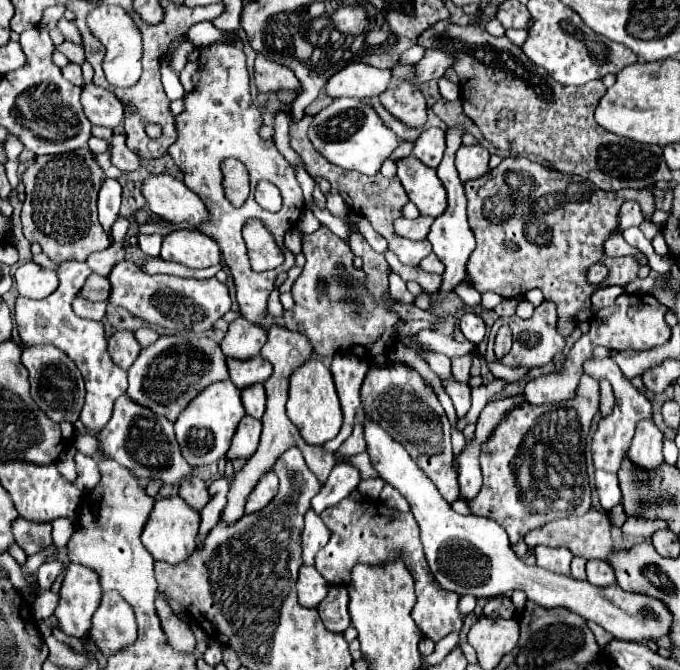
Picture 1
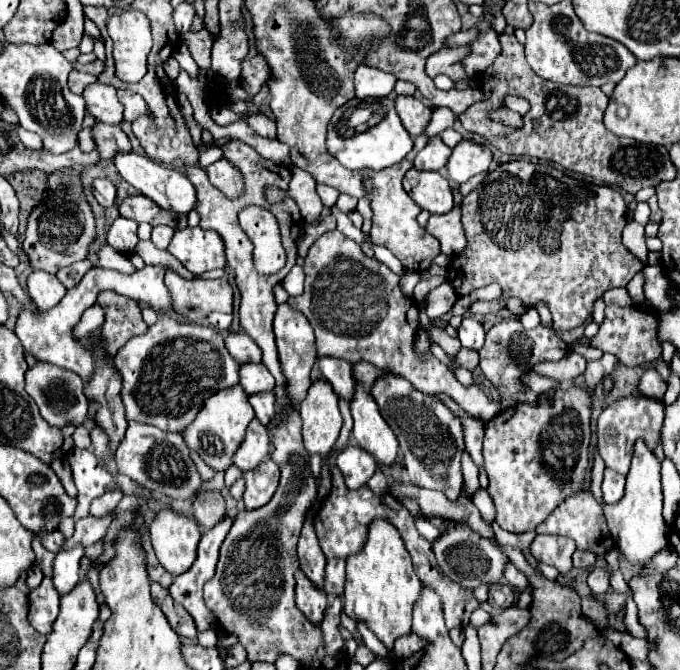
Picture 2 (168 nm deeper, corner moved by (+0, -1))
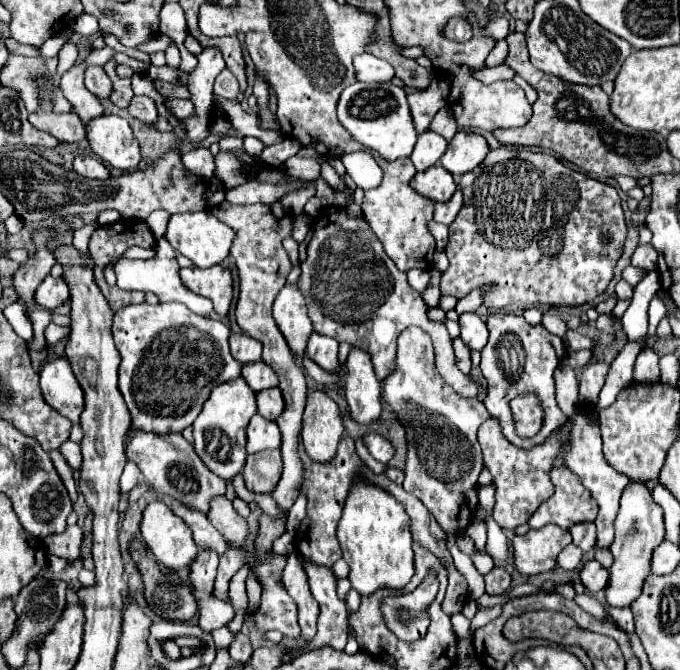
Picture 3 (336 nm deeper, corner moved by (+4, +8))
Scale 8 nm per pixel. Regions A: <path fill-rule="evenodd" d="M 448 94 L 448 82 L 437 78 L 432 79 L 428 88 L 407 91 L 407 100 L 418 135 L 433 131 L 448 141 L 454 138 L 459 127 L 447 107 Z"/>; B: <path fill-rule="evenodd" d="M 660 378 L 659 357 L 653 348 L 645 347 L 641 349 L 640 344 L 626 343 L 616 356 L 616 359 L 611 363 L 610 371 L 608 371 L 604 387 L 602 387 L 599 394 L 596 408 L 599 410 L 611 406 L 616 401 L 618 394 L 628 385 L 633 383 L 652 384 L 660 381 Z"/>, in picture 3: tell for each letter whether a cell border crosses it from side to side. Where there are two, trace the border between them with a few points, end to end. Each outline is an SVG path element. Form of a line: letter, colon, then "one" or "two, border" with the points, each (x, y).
A: two, border (446, 107), (442, 107), (433, 116), (430, 123), (431, 130)
B: two, border (641, 349), (633, 364), (632, 376), (635, 382)

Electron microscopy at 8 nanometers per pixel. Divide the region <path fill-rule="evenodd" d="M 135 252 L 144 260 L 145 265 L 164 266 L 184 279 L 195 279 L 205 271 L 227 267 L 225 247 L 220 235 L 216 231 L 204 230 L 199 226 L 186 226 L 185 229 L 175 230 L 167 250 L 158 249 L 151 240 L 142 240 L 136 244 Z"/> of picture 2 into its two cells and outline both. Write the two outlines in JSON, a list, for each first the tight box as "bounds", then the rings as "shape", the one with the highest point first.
[{"bounds":[167,226,227,276],"shape":[[[199,226],[175,230],[167,251],[196,276],[227,267],[225,247],[220,235]]]},{"bounds":[135,241,197,279],"shape":[[[138,241],[135,247],[135,252],[141,259],[144,260],[145,265],[161,265],[165,269],[174,271],[177,275],[184,279],[195,279],[197,276],[190,271],[187,271],[169,251],[158,249],[153,245],[152,241]]]}]

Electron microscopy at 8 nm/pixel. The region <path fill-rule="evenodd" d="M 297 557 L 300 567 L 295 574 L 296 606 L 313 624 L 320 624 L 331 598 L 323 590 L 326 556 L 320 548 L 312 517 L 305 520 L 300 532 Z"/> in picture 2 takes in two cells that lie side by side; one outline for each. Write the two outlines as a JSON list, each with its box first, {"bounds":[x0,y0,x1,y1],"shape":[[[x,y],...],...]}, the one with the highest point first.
[{"bounds":[297,517,326,588],"shape":[[[312,517],[305,520],[300,532],[297,543],[297,557],[300,563],[299,570],[303,571],[313,584],[323,588],[326,556],[324,556],[324,552],[320,548]]]},{"bounds":[295,570,330,624],"shape":[[[301,570],[295,574],[295,602],[301,613],[313,624],[320,624],[325,609],[330,602],[330,596],[324,593],[323,588],[319,588],[312,581],[308,580]]]}]

